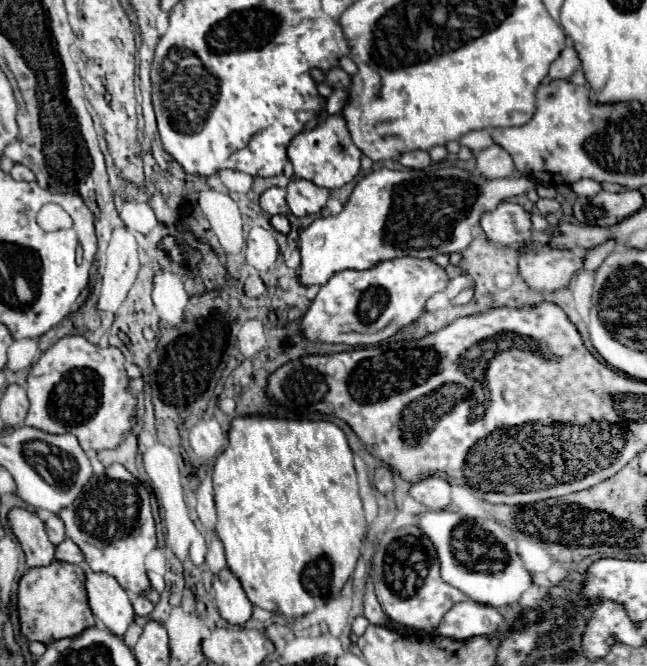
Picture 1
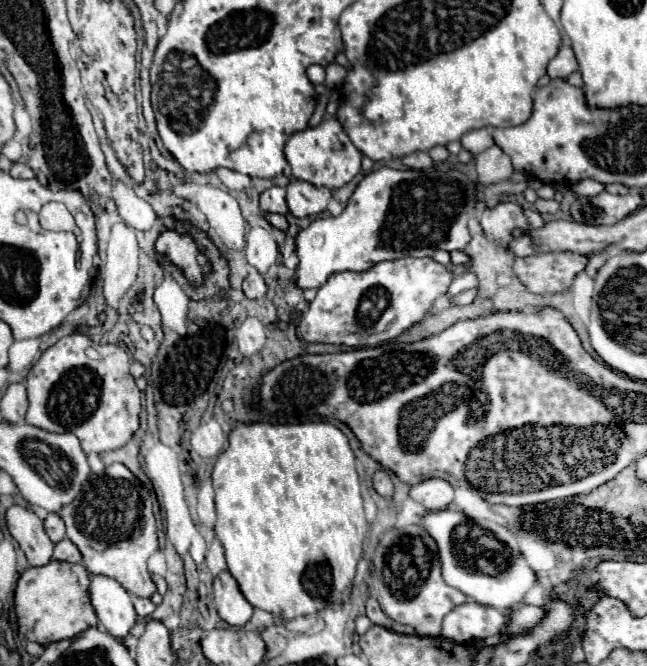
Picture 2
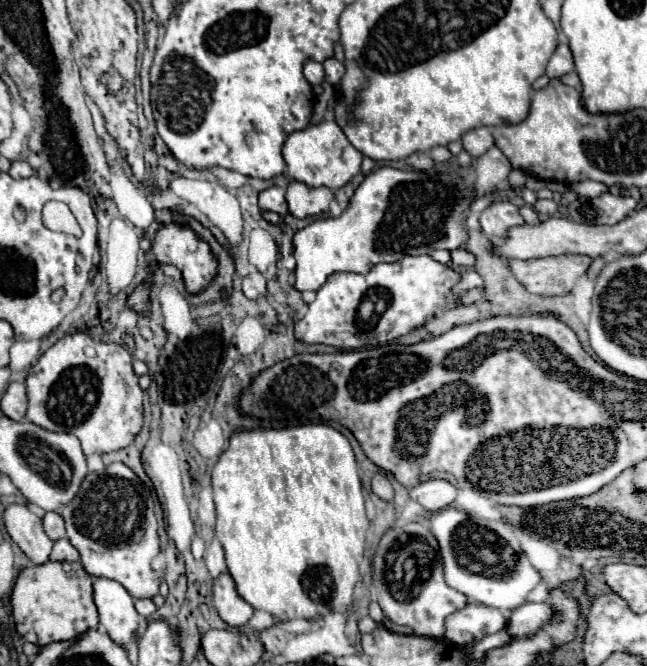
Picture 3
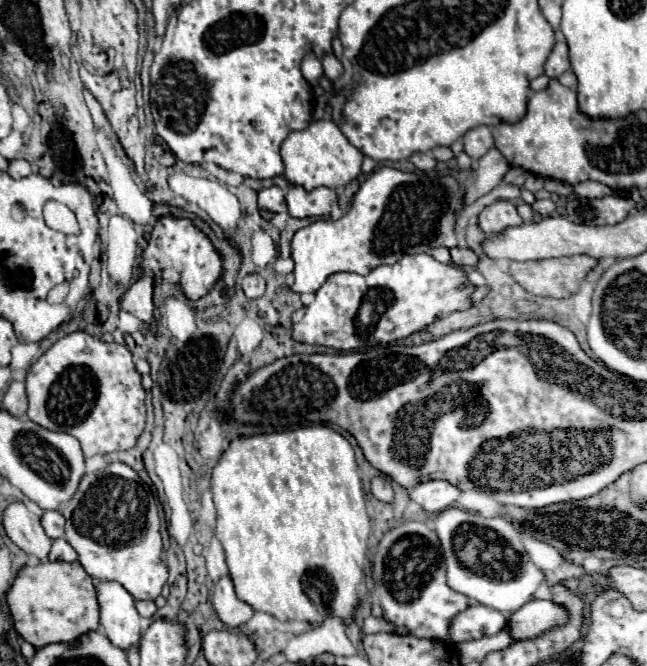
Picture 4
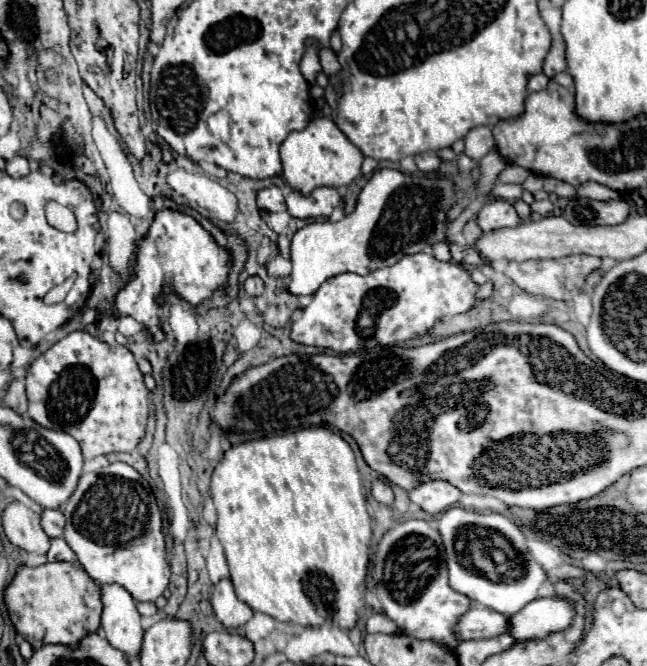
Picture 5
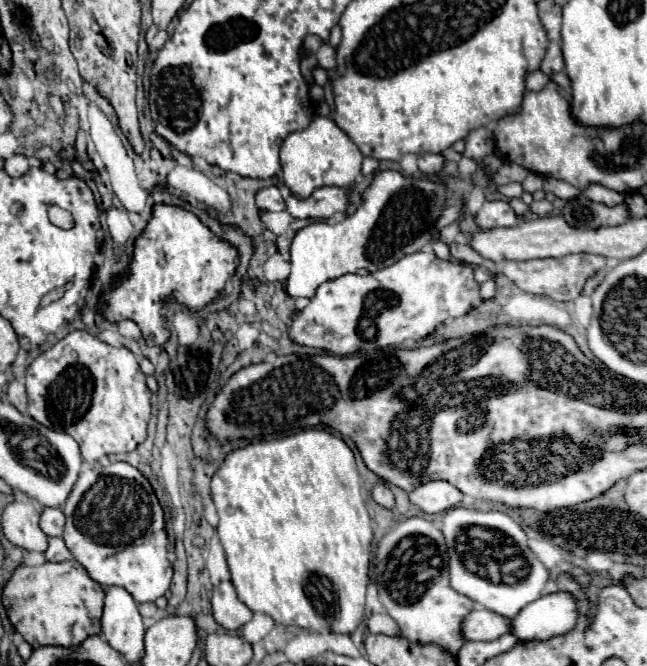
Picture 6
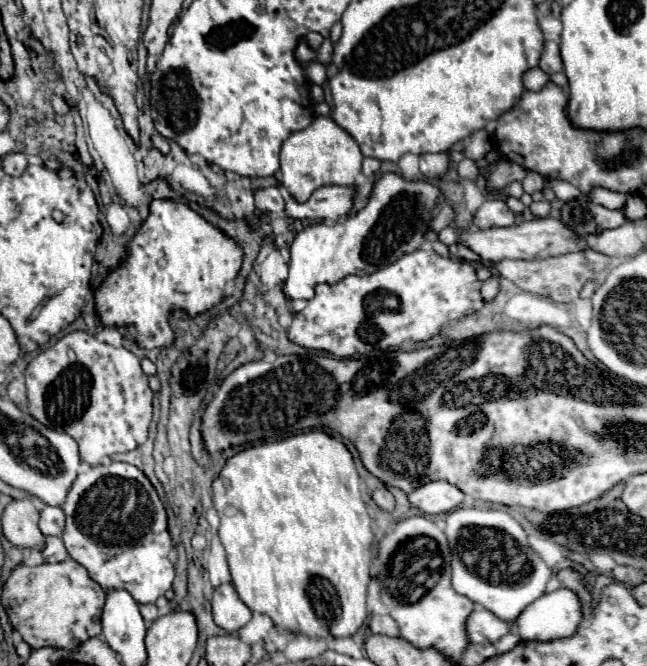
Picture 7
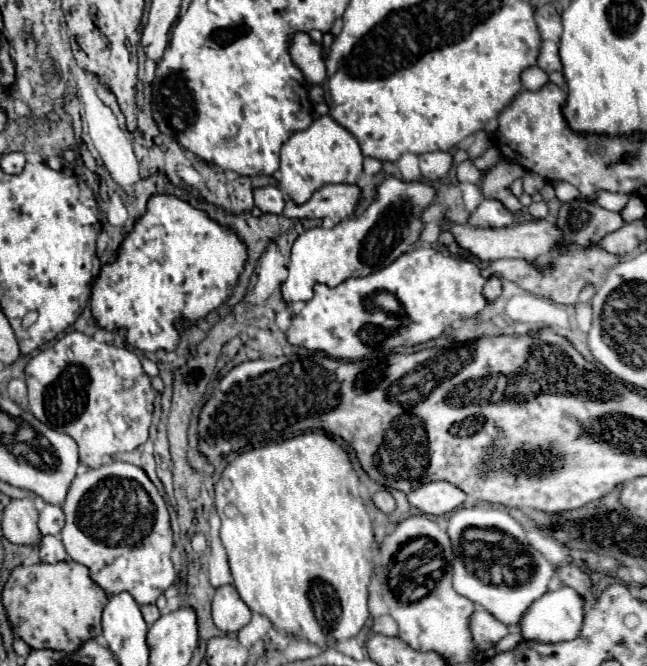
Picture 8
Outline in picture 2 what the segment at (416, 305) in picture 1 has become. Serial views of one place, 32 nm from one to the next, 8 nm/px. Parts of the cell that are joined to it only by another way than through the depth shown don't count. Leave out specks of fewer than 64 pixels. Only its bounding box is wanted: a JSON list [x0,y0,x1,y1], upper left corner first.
[298,258,452,348]

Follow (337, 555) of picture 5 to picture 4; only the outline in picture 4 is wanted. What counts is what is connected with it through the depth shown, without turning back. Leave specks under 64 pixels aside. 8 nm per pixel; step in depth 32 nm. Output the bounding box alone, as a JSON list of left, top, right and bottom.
[212,424,370,622]

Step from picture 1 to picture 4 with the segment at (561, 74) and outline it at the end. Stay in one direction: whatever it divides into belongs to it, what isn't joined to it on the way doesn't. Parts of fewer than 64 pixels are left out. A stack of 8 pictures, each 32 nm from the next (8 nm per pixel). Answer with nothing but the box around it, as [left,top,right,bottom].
[546,40,570,78]

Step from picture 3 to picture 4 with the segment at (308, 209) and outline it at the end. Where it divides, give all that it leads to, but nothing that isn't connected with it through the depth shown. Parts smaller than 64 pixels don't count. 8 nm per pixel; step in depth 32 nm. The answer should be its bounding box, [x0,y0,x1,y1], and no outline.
[286,184,336,218]

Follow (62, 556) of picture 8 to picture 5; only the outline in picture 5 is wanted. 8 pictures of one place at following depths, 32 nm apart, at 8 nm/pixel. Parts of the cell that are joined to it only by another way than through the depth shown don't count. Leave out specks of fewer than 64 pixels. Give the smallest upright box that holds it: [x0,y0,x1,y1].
[48,538,76,562]

